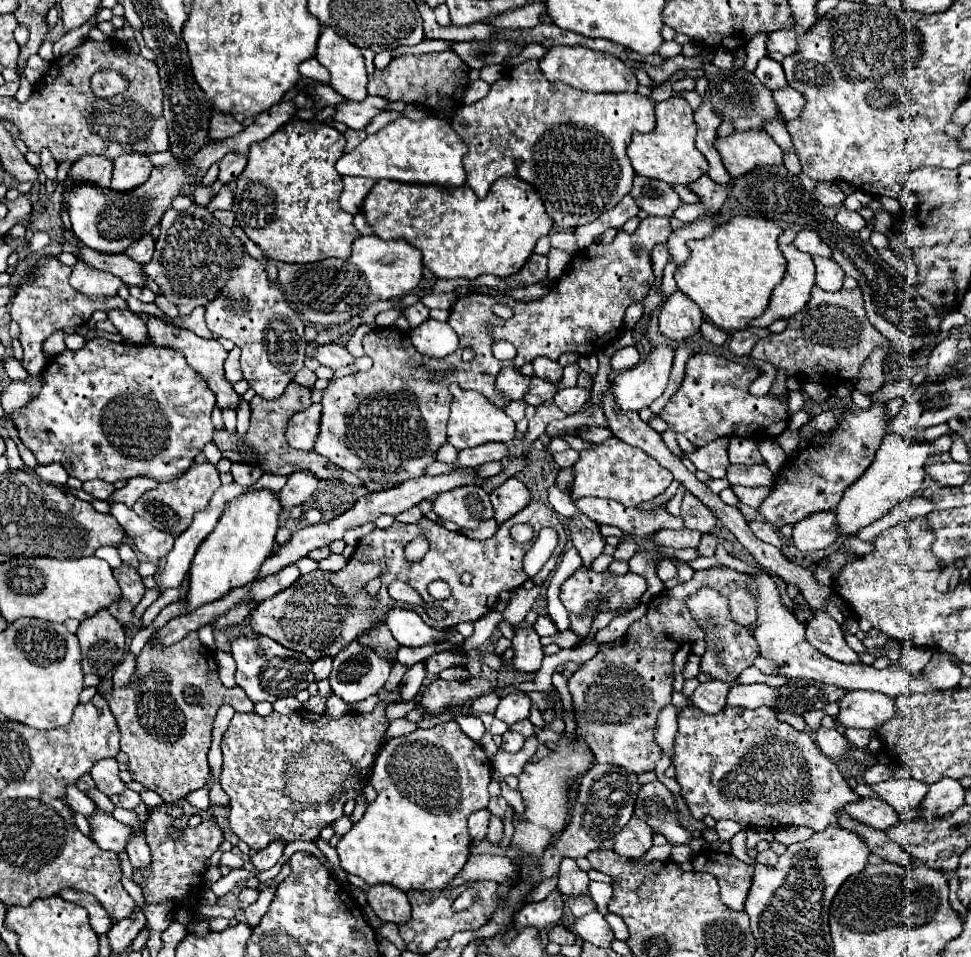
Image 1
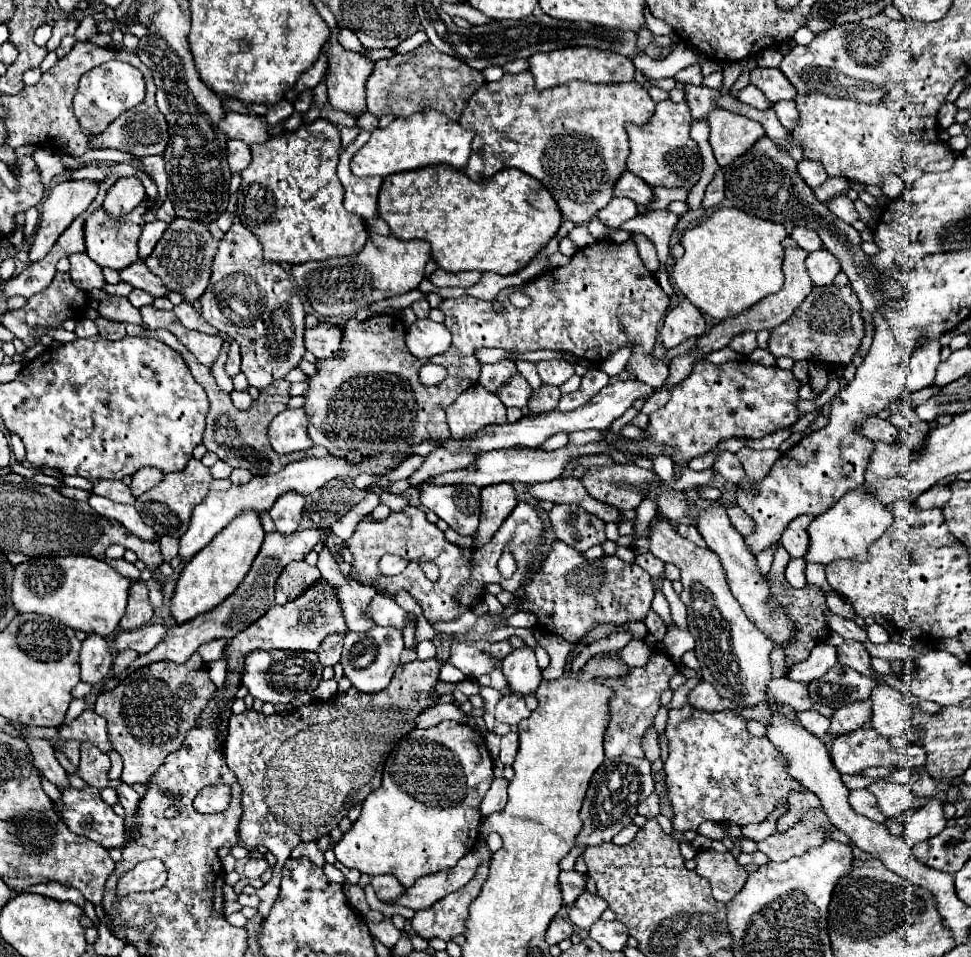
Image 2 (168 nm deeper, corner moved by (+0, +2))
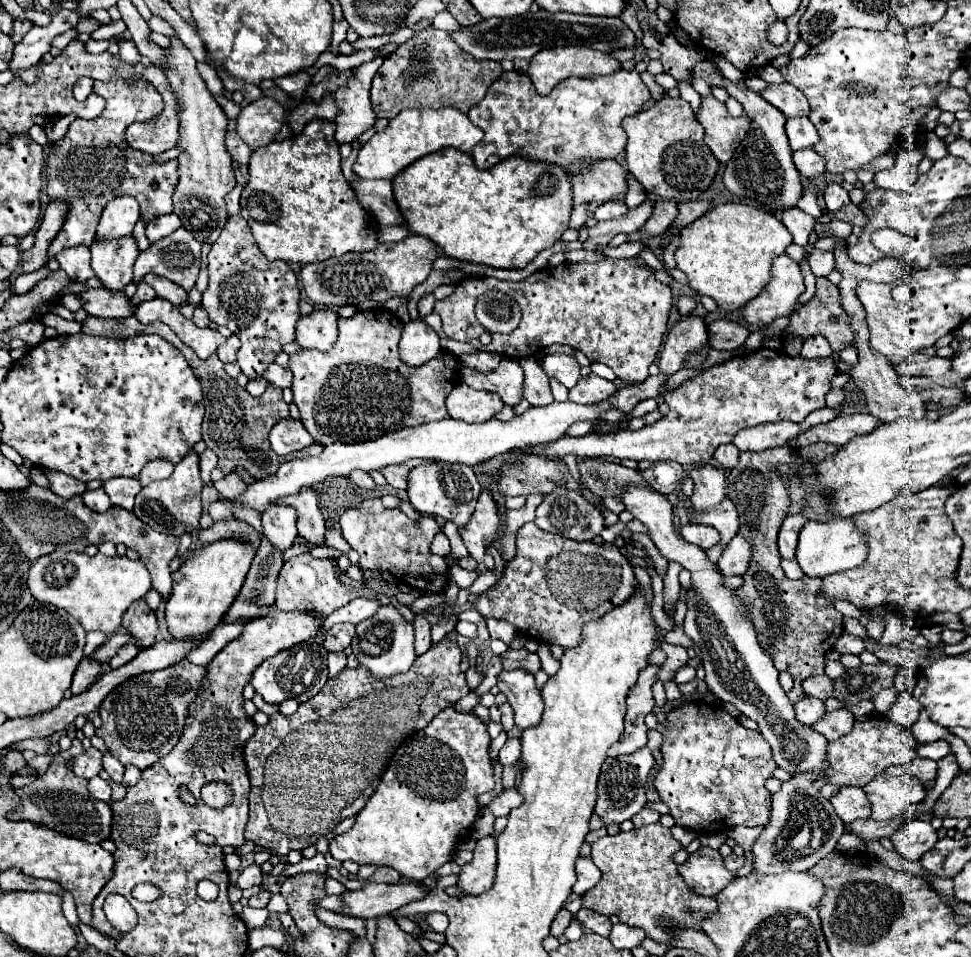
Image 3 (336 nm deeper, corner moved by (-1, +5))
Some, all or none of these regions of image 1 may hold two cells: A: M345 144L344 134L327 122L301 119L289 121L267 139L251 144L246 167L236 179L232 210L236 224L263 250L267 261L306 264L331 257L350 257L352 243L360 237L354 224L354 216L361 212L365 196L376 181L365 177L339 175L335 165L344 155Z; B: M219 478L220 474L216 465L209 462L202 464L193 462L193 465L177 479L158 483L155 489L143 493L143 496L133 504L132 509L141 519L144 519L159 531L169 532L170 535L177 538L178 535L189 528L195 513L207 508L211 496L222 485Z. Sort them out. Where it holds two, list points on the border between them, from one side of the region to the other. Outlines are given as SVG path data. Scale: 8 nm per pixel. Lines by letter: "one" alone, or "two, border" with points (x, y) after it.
A: two, border (342, 176), (338, 204), (344, 210), (354, 215)
B: one

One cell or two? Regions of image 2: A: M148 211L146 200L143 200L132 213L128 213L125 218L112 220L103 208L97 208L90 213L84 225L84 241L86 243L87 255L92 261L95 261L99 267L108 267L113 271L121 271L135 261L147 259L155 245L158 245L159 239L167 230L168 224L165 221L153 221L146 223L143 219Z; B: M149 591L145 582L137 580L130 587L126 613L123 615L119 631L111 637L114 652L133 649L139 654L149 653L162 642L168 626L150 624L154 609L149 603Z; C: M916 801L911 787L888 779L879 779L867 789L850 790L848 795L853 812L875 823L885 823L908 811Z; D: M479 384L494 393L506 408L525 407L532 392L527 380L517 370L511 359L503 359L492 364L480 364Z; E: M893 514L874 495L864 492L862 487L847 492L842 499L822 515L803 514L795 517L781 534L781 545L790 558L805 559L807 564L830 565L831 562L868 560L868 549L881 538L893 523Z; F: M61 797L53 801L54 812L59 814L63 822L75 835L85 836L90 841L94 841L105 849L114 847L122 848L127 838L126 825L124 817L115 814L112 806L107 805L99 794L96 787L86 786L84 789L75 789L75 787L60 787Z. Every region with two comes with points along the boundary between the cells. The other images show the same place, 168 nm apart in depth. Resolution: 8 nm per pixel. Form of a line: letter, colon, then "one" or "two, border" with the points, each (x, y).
A: two, border (145, 222), (137, 242), (137, 251), (140, 257)
B: two, border (149, 624), (129, 630), (119, 629)
C: two, border (867, 788), (875, 798), (878, 810), (886, 819)
D: two, border (518, 372), (505, 382), (493, 392)
E: two, border (815, 517), (806, 529), (808, 544), (806, 553), (802, 558)
F: one

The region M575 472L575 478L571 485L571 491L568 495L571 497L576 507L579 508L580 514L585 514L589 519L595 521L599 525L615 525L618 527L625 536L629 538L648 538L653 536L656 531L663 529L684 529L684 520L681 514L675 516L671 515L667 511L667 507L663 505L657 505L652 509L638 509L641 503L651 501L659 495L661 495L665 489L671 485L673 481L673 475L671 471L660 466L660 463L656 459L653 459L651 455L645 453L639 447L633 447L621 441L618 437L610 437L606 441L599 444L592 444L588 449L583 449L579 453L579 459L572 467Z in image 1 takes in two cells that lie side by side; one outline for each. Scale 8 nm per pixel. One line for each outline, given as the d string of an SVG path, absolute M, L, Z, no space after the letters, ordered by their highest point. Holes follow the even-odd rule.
M615 436L583 449L572 468L575 478L568 495L573 502L583 497L597 497L619 501L625 507L638 508L641 503L651 501L666 491L674 479L671 471L660 466L651 455Z
M583 497L579 499L577 502L574 502L576 507L579 508L580 514L585 514L589 519L595 521L599 525L615 525L618 527L625 536L627 535L629 538L637 539L637 538L648 538L653 536L656 531L663 529L684 529L684 520L681 517L681 514L675 516L671 515L669 511L667 511L667 507L663 505L657 505L652 509L638 509L625 507L619 503L619 501L615 501L613 499L604 499L597 497Z

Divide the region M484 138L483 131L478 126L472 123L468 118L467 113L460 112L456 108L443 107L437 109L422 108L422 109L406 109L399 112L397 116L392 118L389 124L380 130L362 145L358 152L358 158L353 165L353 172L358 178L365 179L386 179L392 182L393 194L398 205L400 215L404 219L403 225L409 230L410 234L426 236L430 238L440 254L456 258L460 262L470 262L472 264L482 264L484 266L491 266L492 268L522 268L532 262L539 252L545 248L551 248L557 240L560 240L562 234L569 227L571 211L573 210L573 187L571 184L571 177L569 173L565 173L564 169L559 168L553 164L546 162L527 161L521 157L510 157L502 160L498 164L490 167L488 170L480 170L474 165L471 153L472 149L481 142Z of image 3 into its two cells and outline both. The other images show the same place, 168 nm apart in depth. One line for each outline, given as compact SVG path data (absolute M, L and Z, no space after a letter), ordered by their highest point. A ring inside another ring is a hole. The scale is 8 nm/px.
M456 108L406 109L392 118L389 124L362 145L353 172L358 178L392 180L402 170L442 149L456 149L471 154L472 149L484 138L483 131L472 123L467 113Z
M442 149L408 166L391 182L396 204L404 219L403 225L410 234L430 238L440 254L460 262L498 269L524 269L539 252L551 248L569 227L573 210L573 187L569 173L556 165L527 161L521 157L506 158L488 170L480 170L474 165L471 154Z

